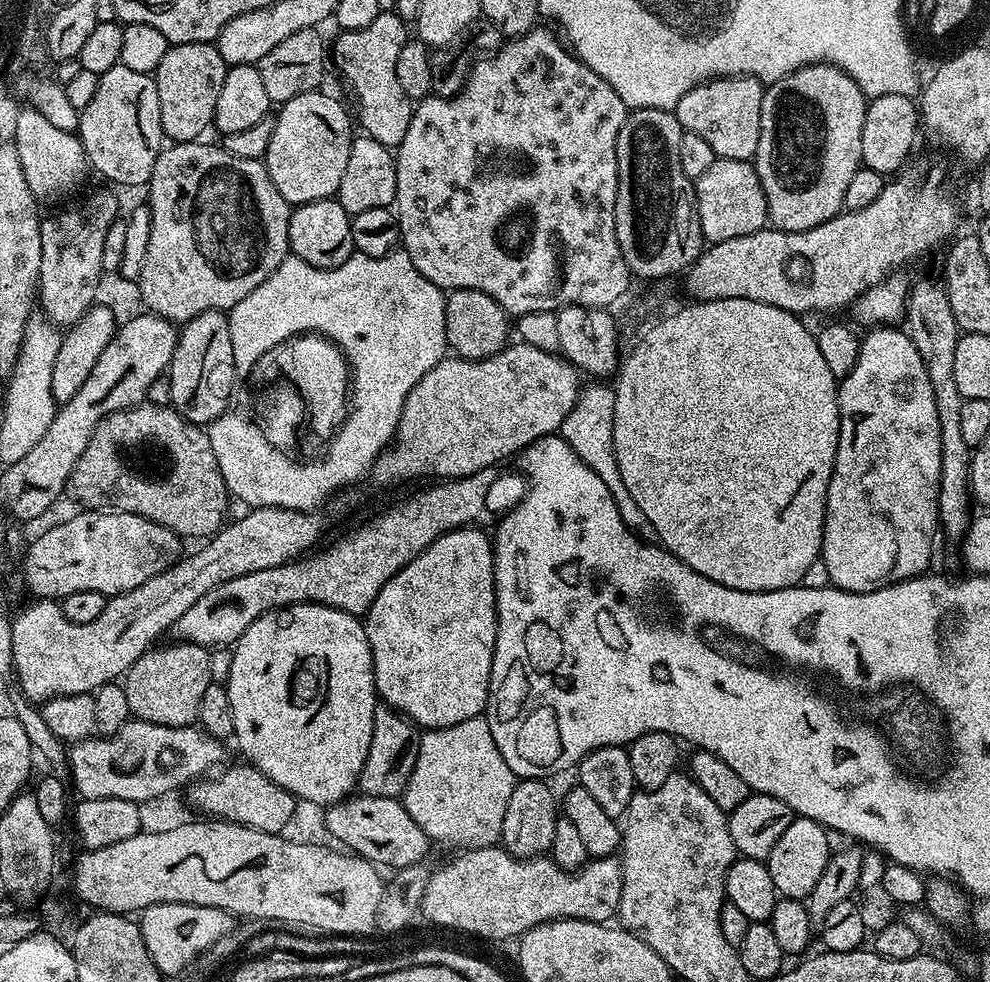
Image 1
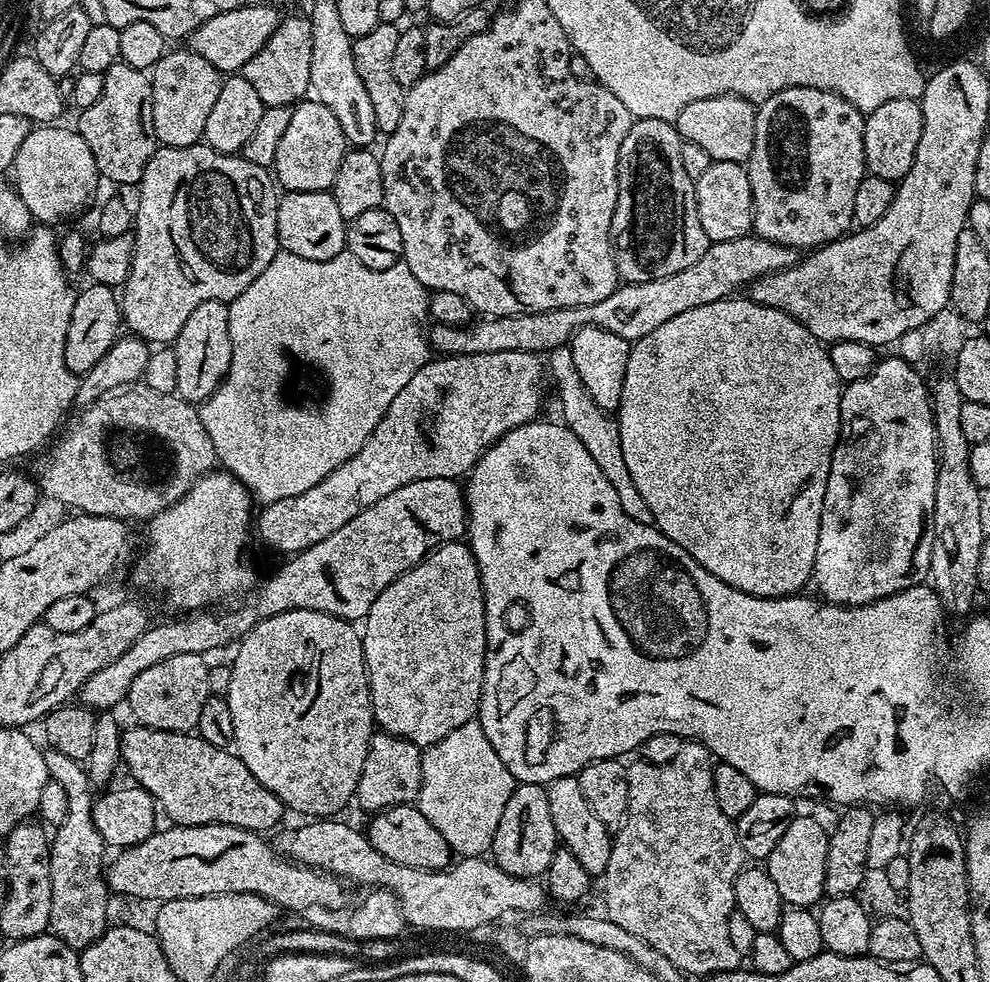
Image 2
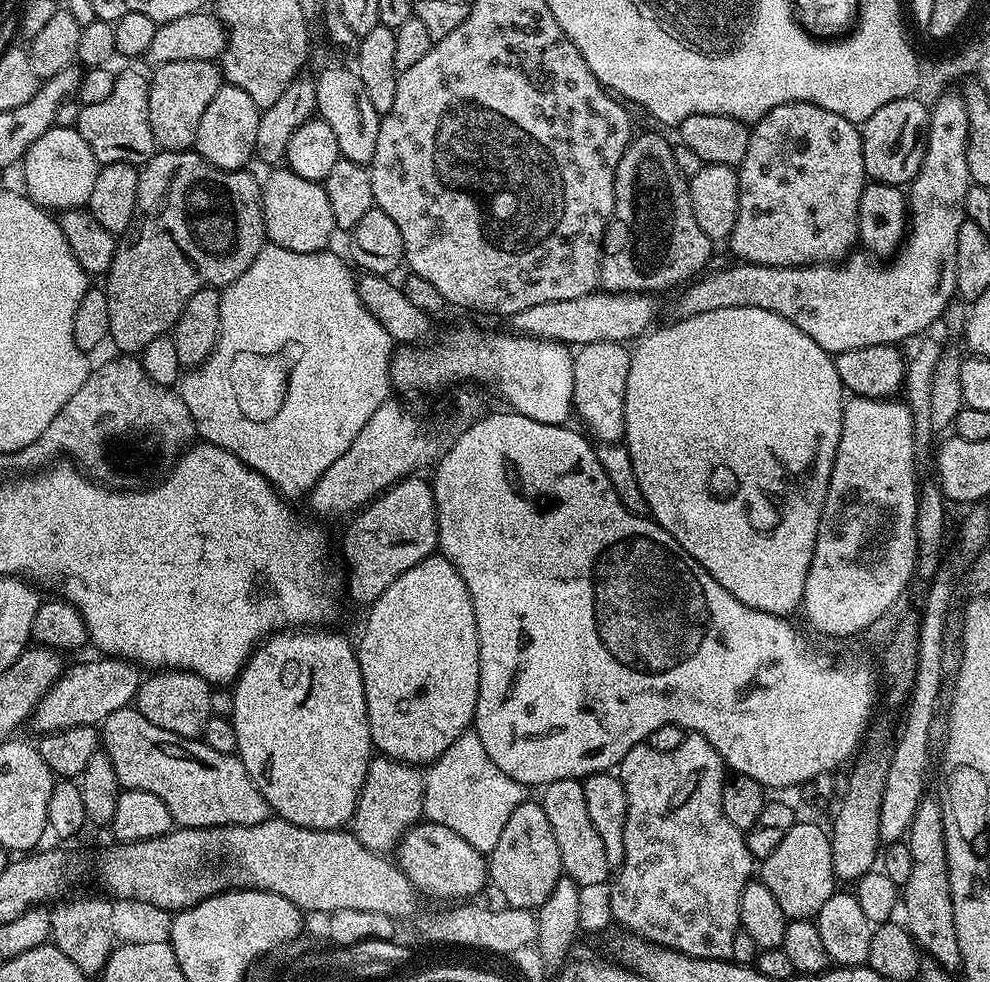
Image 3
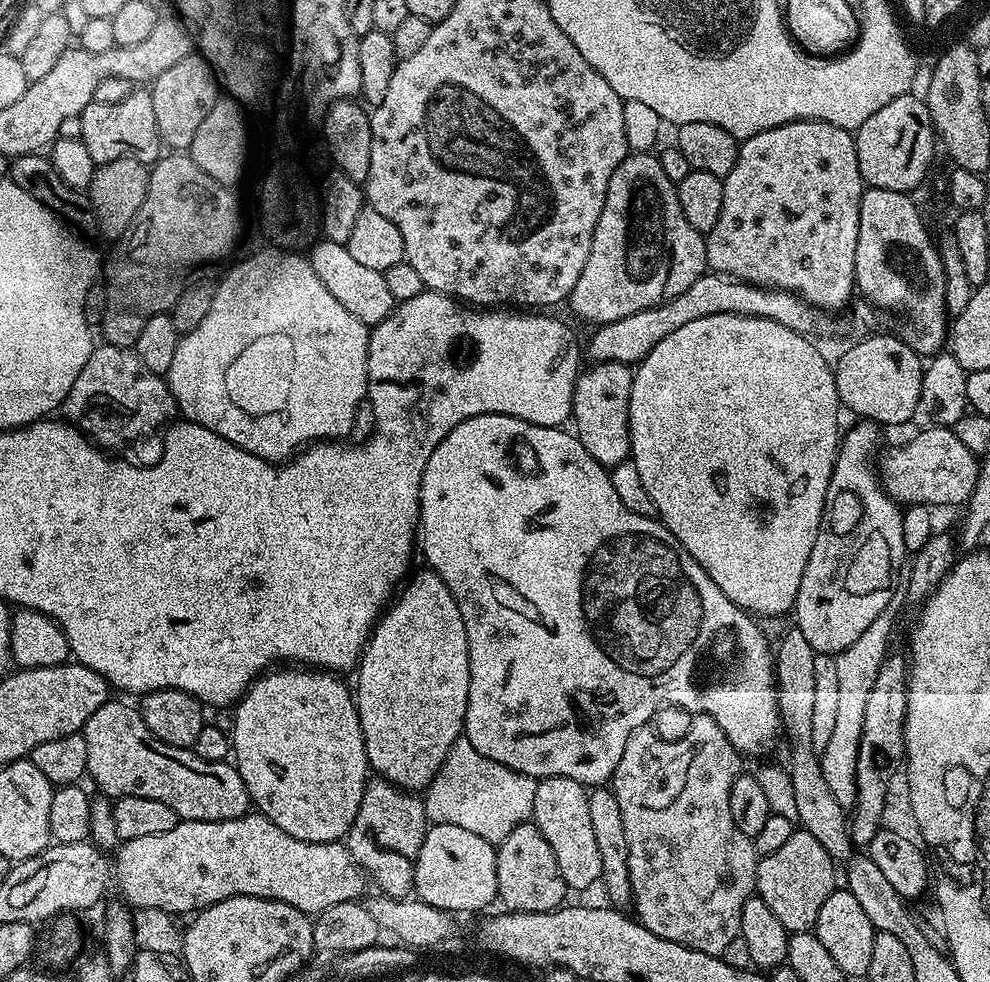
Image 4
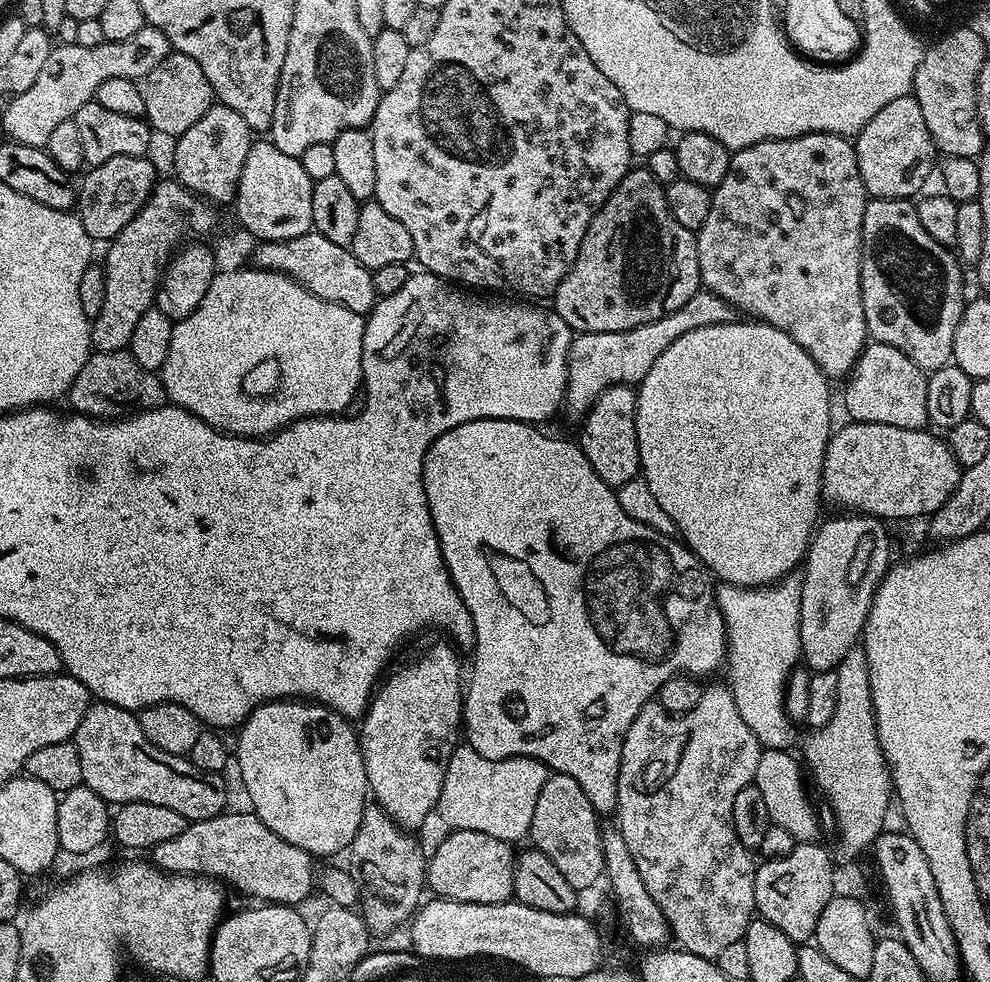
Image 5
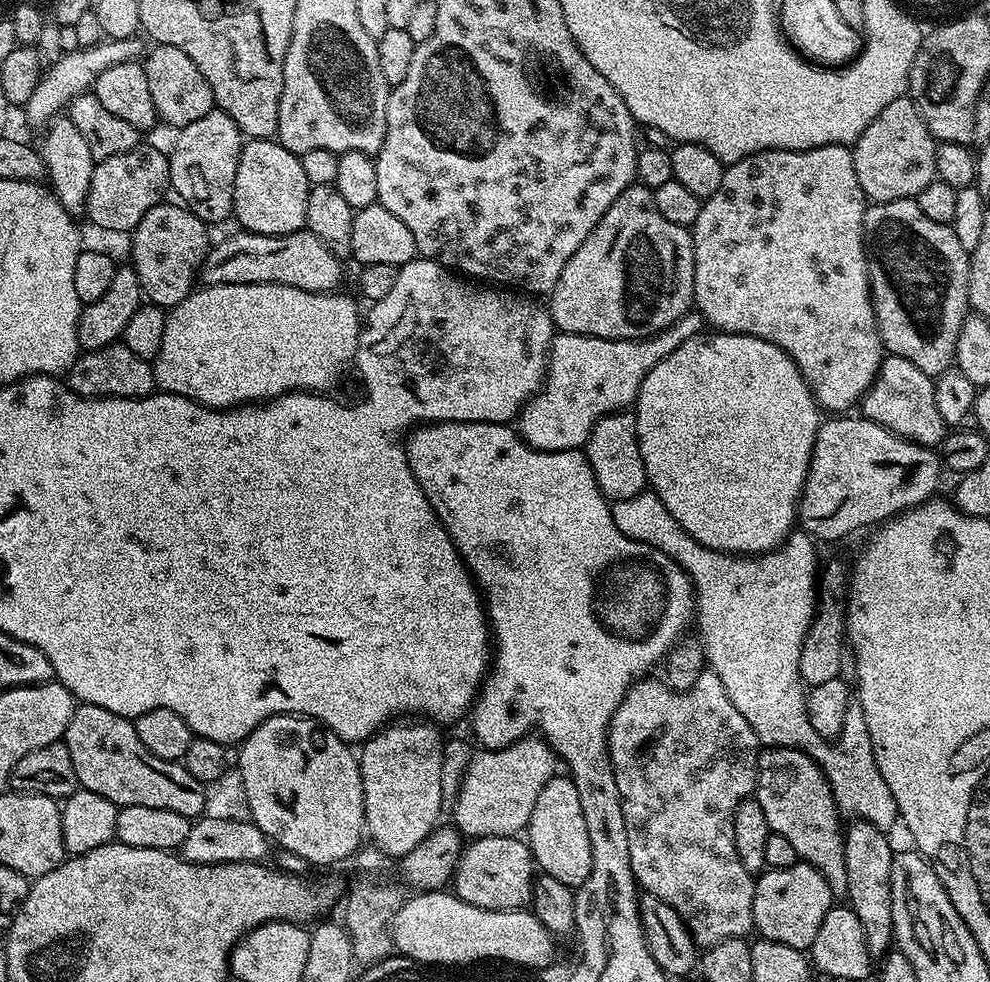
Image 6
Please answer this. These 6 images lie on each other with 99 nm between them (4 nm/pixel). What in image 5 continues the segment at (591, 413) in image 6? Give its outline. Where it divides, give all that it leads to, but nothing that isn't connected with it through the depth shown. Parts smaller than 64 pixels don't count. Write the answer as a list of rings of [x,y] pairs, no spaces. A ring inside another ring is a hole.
[[[701,290],[693,294],[686,306],[678,306],[678,310],[658,318],[658,322],[646,322],[646,326],[638,326],[634,330],[582,332],[573,335],[572,346],[568,350],[568,385],[563,403],[577,418],[583,417],[597,397],[610,386],[639,386],[646,374],[650,374],[650,366],[662,358],[662,350],[678,342],[682,334],[690,334],[690,330],[698,330],[702,326],[735,324],[741,316],[741,312],[726,302],[726,298]]]

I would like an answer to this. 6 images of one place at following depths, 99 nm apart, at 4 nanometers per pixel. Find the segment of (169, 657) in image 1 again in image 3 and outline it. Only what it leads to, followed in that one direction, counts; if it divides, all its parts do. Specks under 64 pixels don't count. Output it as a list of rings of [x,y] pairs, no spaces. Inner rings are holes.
[[[156,670],[141,679],[134,706],[146,722],[154,722],[154,726],[162,726],[162,730],[170,730],[170,734],[196,738],[213,716],[210,706],[213,689],[213,685],[193,672]]]

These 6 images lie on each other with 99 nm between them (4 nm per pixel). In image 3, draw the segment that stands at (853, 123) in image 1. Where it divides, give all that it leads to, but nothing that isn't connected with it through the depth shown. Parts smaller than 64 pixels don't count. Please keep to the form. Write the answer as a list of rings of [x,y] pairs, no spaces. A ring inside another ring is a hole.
[[[803,100],[802,102],[786,102],[782,106],[774,106],[774,110],[770,110],[764,117],[755,124],[751,125],[748,133],[748,145],[746,146],[746,158],[742,158],[742,162],[738,165],[738,171],[740,173],[740,189],[738,190],[738,218],[734,222],[734,230],[728,235],[726,241],[726,247],[736,255],[737,261],[746,264],[765,264],[766,266],[794,266],[799,268],[801,264],[831,264],[833,262],[839,262],[844,259],[853,251],[854,245],[858,240],[858,202],[862,198],[862,190],[866,183],[866,177],[864,174],[864,159],[862,158],[862,142],[860,141],[860,128],[857,125],[852,124],[846,118],[842,118],[842,114],[836,114],[834,110],[826,110],[822,106],[812,104],[809,100]]]

